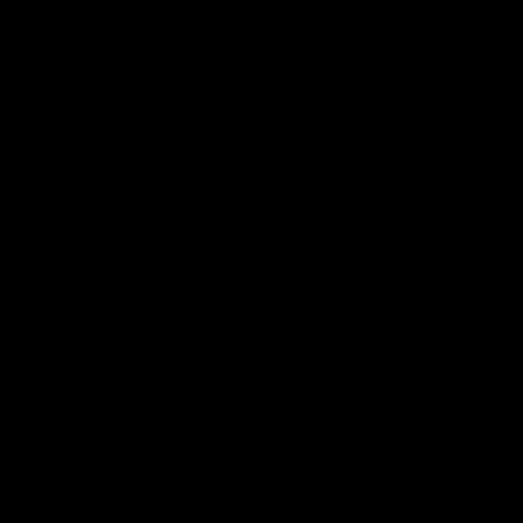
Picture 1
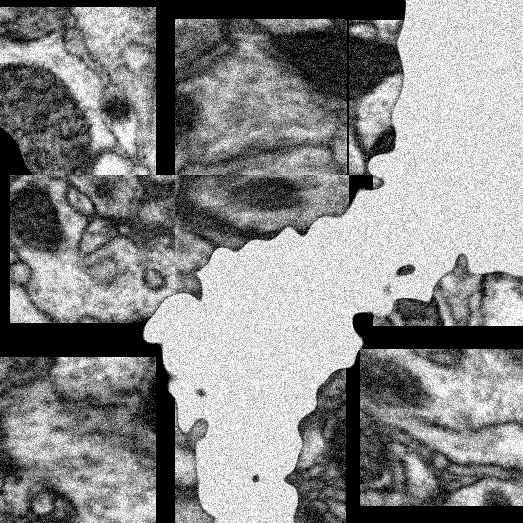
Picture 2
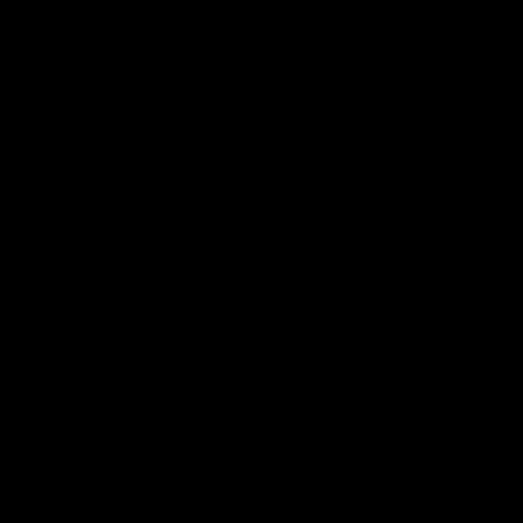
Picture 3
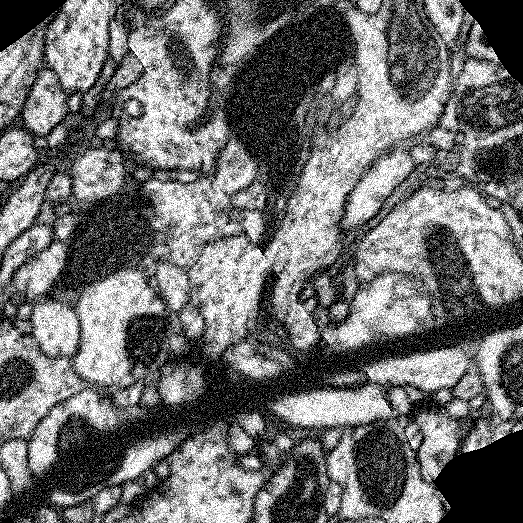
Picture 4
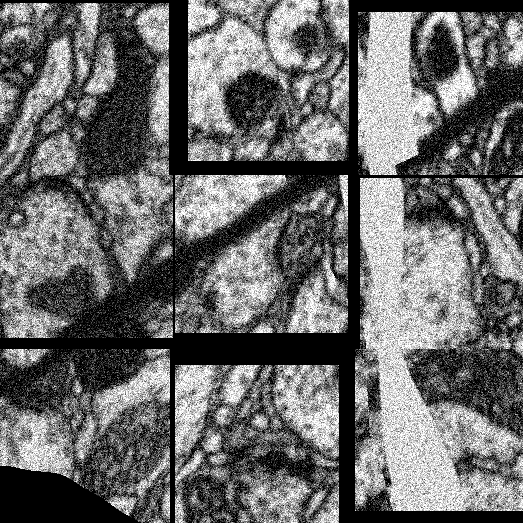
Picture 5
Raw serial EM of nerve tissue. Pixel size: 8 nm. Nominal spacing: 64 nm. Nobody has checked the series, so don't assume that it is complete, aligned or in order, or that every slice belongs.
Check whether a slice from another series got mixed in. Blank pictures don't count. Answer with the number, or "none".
none

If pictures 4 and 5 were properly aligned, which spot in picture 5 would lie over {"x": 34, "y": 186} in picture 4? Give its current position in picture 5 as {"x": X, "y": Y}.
{"x": 37, "y": 104}

